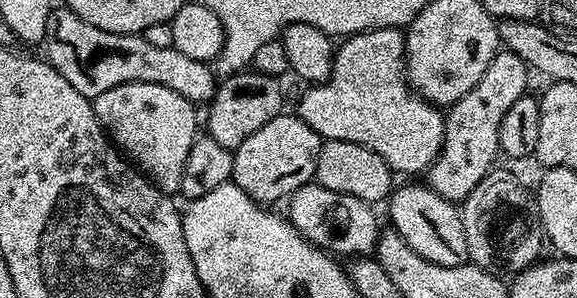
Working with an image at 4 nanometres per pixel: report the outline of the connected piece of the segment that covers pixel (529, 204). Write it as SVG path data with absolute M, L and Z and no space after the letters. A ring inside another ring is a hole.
M491 170L477 189L462 200L467 258L486 271L518 273L544 254L545 236L534 194L530 190L527 192L526 185L513 172L499 170Z

